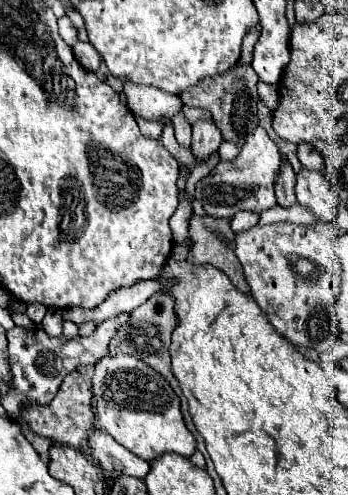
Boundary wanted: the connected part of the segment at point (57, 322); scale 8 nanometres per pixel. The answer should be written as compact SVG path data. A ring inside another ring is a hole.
M49 309L47 315L41 321L41 327L47 331L51 337L61 337L63 335L63 317L59 309Z

